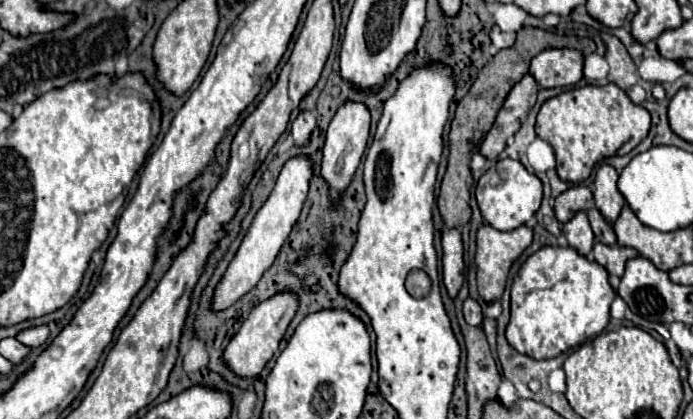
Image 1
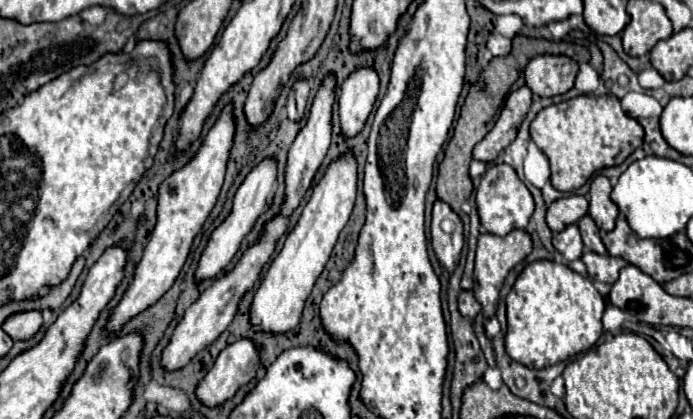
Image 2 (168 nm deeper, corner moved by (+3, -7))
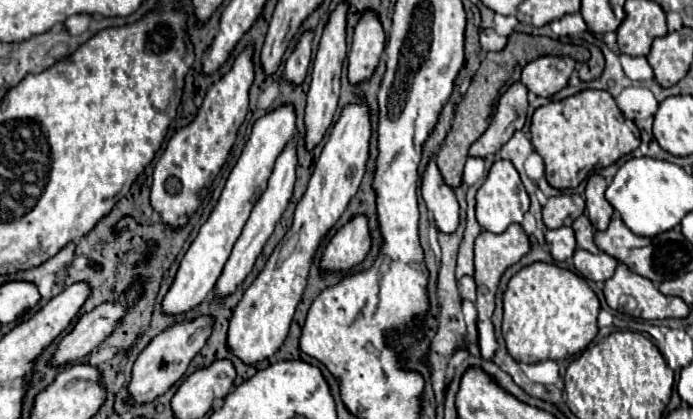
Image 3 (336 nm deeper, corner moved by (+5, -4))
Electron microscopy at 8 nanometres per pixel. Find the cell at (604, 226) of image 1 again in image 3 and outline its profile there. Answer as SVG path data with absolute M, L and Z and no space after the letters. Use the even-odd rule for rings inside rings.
M586 215L578 217L578 219L574 221L572 229L574 229L574 233L576 233L576 243L578 243L580 249L586 249L586 251L590 251L590 253L598 253L598 251L600 251L600 249L596 247L596 243L594 243L594 227L590 225L590 219L588 219Z

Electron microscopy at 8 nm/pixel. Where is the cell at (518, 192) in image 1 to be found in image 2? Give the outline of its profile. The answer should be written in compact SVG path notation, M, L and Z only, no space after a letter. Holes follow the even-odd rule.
M504 162L490 166L488 172L484 174L476 190L476 206L478 206L478 216L480 216L482 226L486 228L486 232L496 234L496 236L506 236L508 232L516 228L526 228L534 212L534 200L532 200L530 190L518 178L516 170Z

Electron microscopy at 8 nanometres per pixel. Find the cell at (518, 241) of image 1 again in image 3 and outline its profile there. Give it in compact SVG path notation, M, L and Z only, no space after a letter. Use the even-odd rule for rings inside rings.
M512 223L504 233L496 235L496 233L490 233L490 231L482 231L476 239L476 245L474 245L474 267L476 267L476 273L474 273L474 281L478 285L478 301L476 301L476 309L478 309L478 319L480 321L486 321L492 317L494 313L494 297L496 297L496 289L498 289L498 283L500 283L500 277L502 273L518 263L526 253L530 251L530 241L528 241L528 235L524 233L524 229L516 223Z

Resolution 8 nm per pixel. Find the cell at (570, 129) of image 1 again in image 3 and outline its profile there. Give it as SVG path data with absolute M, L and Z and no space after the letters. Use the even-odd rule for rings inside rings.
M596 89L538 107L532 115L530 131L532 145L546 163L546 179L554 189L578 187L590 171L616 163L640 145L640 131L634 121L622 115L610 93Z

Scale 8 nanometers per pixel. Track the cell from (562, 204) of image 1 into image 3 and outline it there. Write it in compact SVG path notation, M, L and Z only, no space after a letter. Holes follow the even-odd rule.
M558 195L550 197L542 209L544 225L550 229L558 229L562 225L572 225L576 217L584 213L584 199L580 195Z

